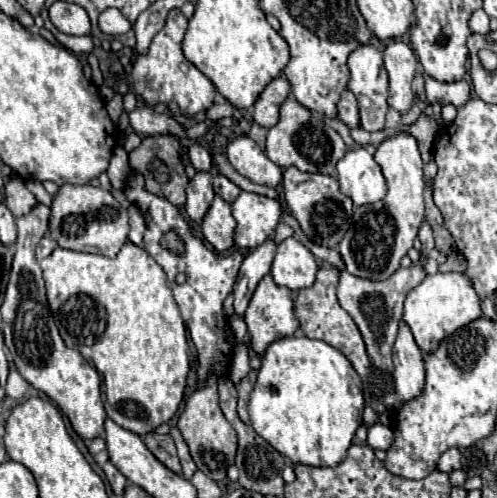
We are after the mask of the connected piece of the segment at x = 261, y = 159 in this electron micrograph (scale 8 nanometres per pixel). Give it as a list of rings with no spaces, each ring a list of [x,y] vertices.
[[[242,135],[228,143],[226,157],[230,165],[244,177],[248,177],[252,183],[272,187],[276,189],[282,183],[282,169],[272,163],[266,153],[252,141],[250,137]]]

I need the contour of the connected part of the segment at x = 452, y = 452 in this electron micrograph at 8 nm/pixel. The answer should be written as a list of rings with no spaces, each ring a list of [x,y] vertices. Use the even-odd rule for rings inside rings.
[[[448,449],[438,461],[438,471],[450,475],[456,469],[460,469],[460,451],[458,449]]]

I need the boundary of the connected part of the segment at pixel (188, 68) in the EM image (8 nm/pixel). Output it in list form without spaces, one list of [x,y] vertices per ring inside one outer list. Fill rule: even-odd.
[[[172,9],[168,13],[166,25],[154,35],[148,47],[148,53],[136,55],[132,63],[132,87],[134,87],[134,93],[142,97],[148,105],[174,101],[180,107],[182,115],[196,115],[200,111],[206,111],[214,103],[216,87],[188,59],[184,59],[182,39],[184,39],[186,27],[188,27],[188,19],[182,15],[182,11]]]

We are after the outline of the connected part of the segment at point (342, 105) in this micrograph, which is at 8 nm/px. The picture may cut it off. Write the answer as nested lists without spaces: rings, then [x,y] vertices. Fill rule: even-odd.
[[[346,89],[338,101],[338,119],[346,123],[350,129],[356,129],[360,125],[360,111],[358,111],[358,101],[350,89]]]

